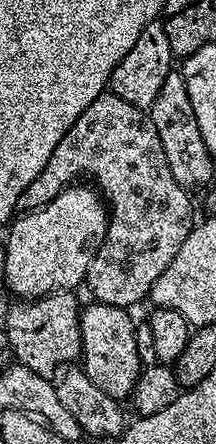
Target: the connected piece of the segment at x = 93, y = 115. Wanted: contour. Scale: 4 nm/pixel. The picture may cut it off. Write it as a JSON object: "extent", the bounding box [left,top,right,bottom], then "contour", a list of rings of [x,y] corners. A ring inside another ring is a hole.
{"extent":[18,90,195,309],"contour":[[[109,90],[100,93],[96,102],[92,102],[92,106],[88,106],[88,110],[84,110],[76,122],[72,122],[72,130],[68,130],[68,134],[60,138],[60,146],[52,150],[48,166],[44,166],[44,170],[40,170],[40,174],[36,174],[35,180],[28,185],[28,190],[20,194],[18,208],[42,208],[52,202],[56,194],[82,181],[89,182],[97,189],[108,209],[104,242],[96,250],[92,266],[88,266],[85,287],[90,287],[90,292],[94,295],[91,297],[97,303],[113,308],[133,309],[133,304],[149,297],[156,278],[164,274],[168,262],[176,258],[176,250],[184,246],[184,238],[195,219],[194,208],[190,205],[191,193],[182,188],[176,178],[172,178],[168,158],[164,158],[164,146],[160,146],[160,134],[156,134],[156,126],[152,126],[149,115]]]}

